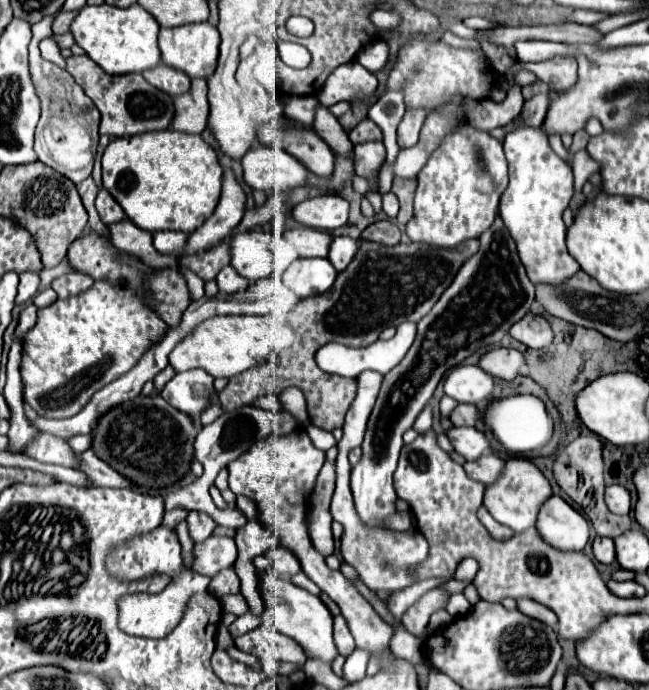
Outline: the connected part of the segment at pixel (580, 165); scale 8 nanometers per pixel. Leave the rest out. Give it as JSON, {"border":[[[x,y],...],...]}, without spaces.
{"border":[[[586,151],[574,153],[572,161],[574,161],[574,163],[572,163],[572,169],[574,169],[574,189],[576,189],[576,191],[582,191],[582,185],[588,181],[590,171],[594,171],[594,173],[600,171],[600,163],[592,161]]]}

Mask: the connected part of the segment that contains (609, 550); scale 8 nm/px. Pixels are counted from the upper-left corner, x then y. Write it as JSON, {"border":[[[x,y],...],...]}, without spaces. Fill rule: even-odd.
{"border":[[[596,537],[594,543],[592,543],[592,549],[594,549],[594,557],[596,557],[600,563],[610,565],[610,563],[616,559],[614,541],[608,539],[608,537]]]}

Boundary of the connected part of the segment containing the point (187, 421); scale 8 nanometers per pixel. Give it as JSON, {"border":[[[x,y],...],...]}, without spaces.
{"border":[[[138,395],[130,403],[114,407],[106,413],[98,427],[94,429],[94,453],[102,457],[108,465],[114,465],[132,481],[146,487],[166,487],[178,481],[182,473],[190,471],[194,459],[194,437],[198,433],[198,423],[190,415],[180,413],[162,397],[142,397]]]}

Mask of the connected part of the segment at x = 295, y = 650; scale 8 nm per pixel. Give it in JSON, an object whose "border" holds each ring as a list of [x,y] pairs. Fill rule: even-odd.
{"border":[[[262,623],[260,627],[248,631],[246,635],[236,637],[234,645],[240,651],[250,653],[258,659],[274,657],[276,661],[290,661],[298,665],[306,663],[304,649],[294,639],[278,633],[270,623]]]}

